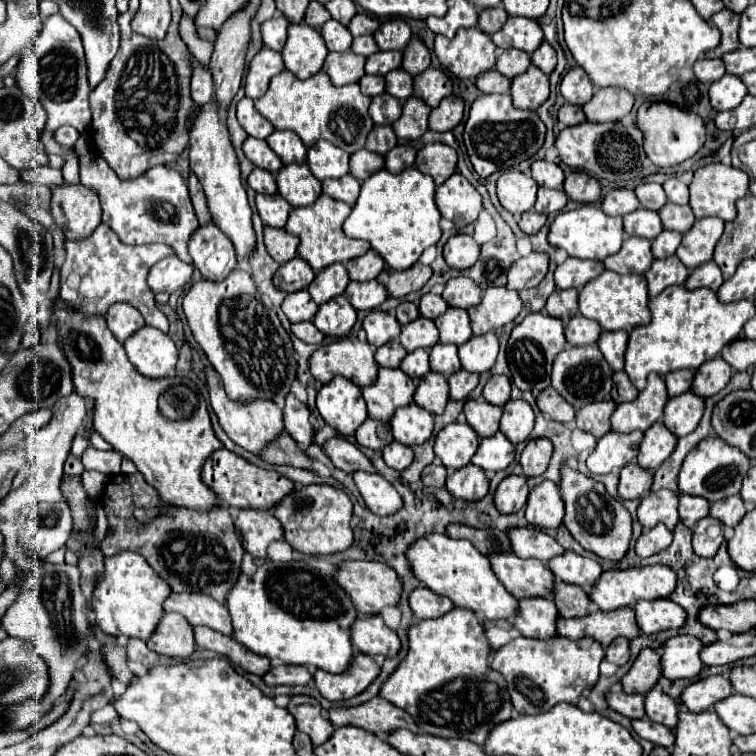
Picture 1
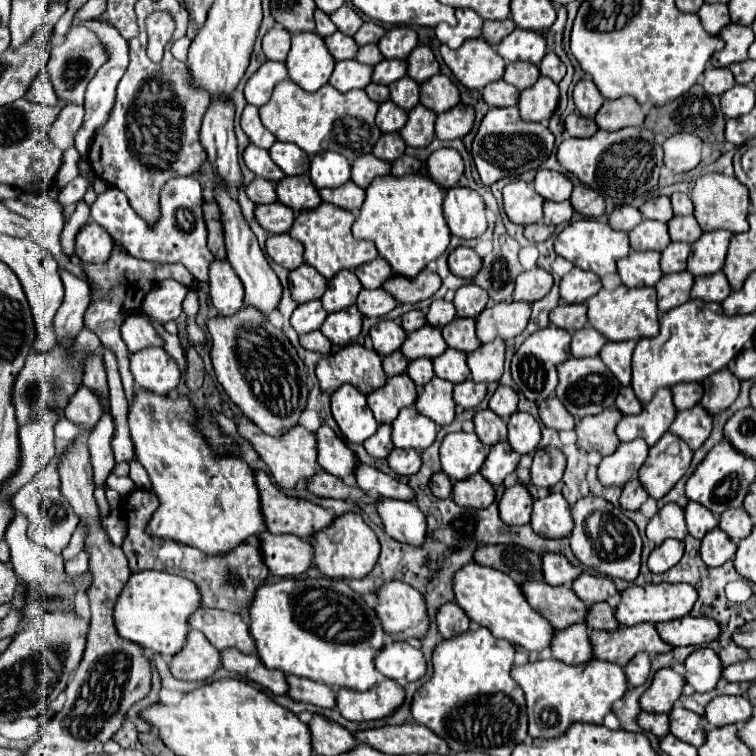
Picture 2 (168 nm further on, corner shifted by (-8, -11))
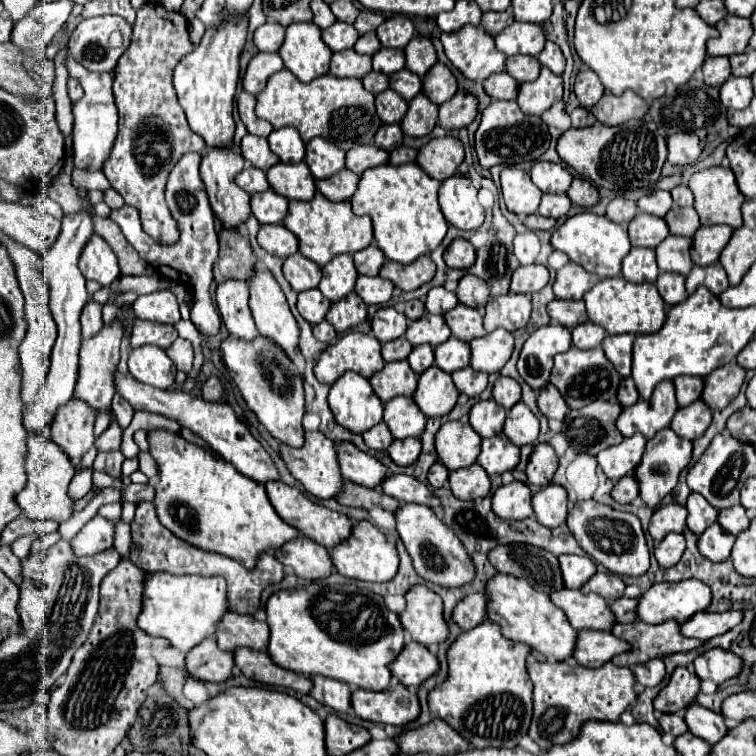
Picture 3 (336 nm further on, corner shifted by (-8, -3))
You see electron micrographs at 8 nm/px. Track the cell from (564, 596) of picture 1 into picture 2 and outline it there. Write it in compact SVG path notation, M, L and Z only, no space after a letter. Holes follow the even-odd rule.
M598 602L598 604L592 604L590 606L590 612L588 612L588 628L590 630L616 630L620 624L614 616L614 608L608 604L608 602Z

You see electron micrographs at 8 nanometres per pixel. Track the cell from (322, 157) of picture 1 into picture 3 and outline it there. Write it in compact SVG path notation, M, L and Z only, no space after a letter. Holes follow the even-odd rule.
M316 138L306 144L304 162L308 164L314 178L328 178L340 172L344 168L344 158L346 158L346 152L336 148L336 144L328 140Z

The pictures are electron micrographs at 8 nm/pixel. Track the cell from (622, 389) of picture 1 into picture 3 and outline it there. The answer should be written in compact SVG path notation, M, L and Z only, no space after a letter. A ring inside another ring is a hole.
M624 378L620 388L618 388L618 402L626 408L626 406L632 406L638 402L638 390L634 386L634 380L632 378Z

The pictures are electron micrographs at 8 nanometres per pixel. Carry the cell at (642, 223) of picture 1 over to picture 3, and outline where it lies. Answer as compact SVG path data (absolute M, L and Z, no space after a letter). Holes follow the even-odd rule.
M638 212L628 226L628 236L632 246L656 248L668 236L668 226L660 216Z

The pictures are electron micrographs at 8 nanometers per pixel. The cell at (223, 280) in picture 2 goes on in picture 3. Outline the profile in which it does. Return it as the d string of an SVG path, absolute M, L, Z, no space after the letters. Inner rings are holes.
M226 280L218 284L216 304L232 336L252 340L258 334L248 308L248 284L244 284L244 280Z

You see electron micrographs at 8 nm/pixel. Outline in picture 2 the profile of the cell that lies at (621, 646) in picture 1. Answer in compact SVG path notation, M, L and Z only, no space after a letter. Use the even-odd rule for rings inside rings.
M636 654L630 664L624 668L626 672L626 678L628 678L628 684L632 686L642 686L646 680L648 680L648 674L650 674L650 656L648 654Z

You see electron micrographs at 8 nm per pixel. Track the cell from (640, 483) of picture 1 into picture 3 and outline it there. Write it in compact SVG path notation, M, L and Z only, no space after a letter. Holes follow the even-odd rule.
M624 476L616 482L614 490L612 490L612 498L618 502L618 504L630 504L634 498L638 498L638 484L636 484L636 478L634 476Z

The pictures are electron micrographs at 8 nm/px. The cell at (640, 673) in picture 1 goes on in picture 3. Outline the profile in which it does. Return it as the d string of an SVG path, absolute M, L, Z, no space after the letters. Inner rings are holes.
M678 666L668 684L660 690L660 694L654 700L654 708L658 712L676 712L676 710L684 710L690 700L696 698L696 694L700 692L700 680L696 674L688 672L686 668Z

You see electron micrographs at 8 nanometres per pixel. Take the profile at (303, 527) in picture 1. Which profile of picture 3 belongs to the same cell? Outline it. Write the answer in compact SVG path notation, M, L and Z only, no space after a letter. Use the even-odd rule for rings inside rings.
M360 520L350 536L346 540L342 540L340 544L336 544L330 550L332 556L332 564L334 568L348 578L356 578L356 580L368 580L368 582L386 582L390 580L396 570L398 570L398 554L396 554L396 546L392 540L386 540L386 536L368 520Z

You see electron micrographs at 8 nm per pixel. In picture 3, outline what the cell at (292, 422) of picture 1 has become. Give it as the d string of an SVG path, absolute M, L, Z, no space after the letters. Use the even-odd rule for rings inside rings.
M336 442L336 448L340 472L346 480L366 488L374 488L380 486L380 482L386 478L388 468L382 466L374 456L358 450L352 442Z

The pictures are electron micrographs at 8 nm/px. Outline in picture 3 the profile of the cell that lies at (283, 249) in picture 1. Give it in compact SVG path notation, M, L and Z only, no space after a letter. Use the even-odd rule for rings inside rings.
M282 224L280 226L262 226L258 232L258 244L266 252L270 252L278 258L288 258L290 254L298 252L296 236Z

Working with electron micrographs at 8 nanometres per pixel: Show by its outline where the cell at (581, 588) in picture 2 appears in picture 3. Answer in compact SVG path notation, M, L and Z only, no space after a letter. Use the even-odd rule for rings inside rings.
M596 572L580 590L582 592L596 592L602 598L608 598L608 602L616 600L622 596L626 584L616 576L616 574L604 574L604 572Z

